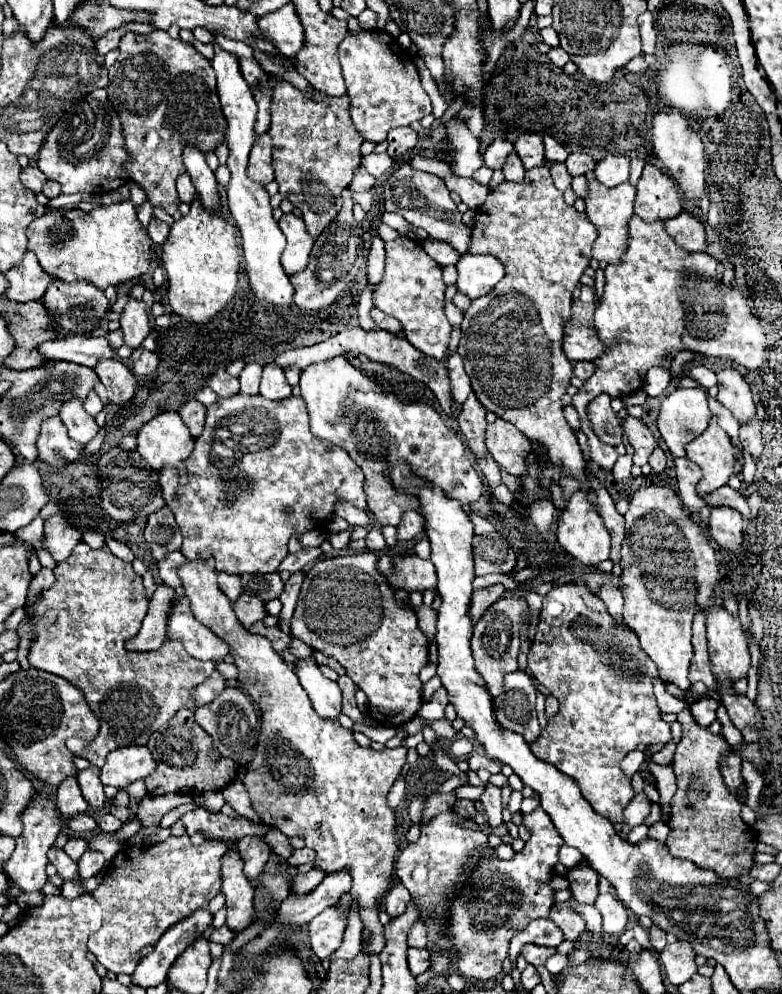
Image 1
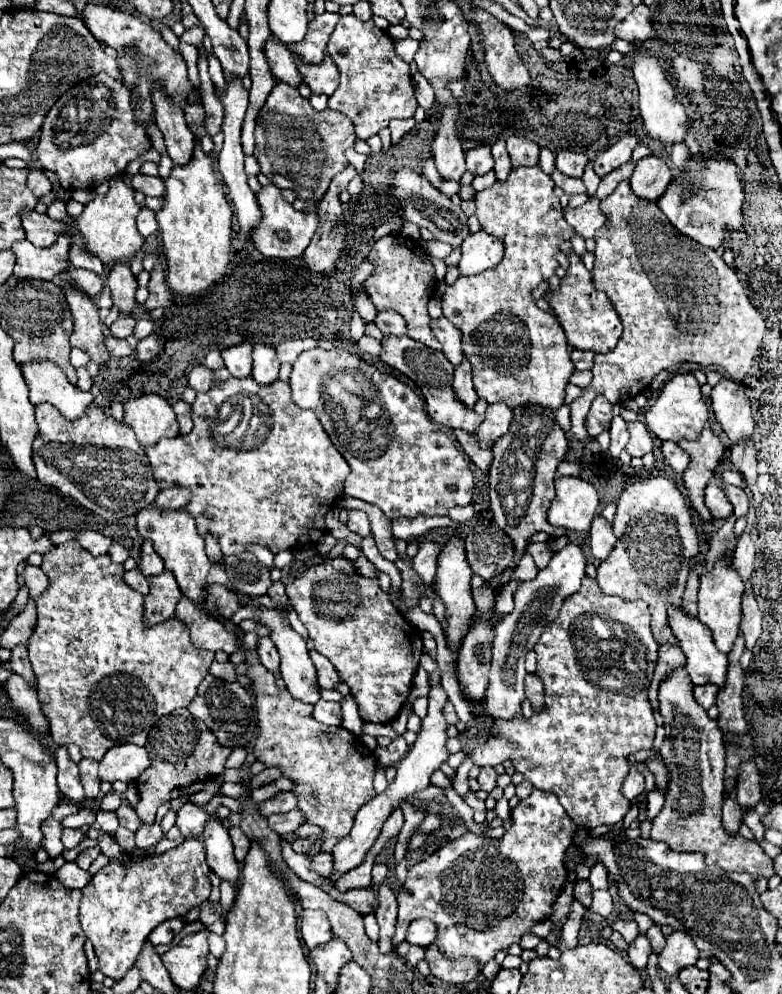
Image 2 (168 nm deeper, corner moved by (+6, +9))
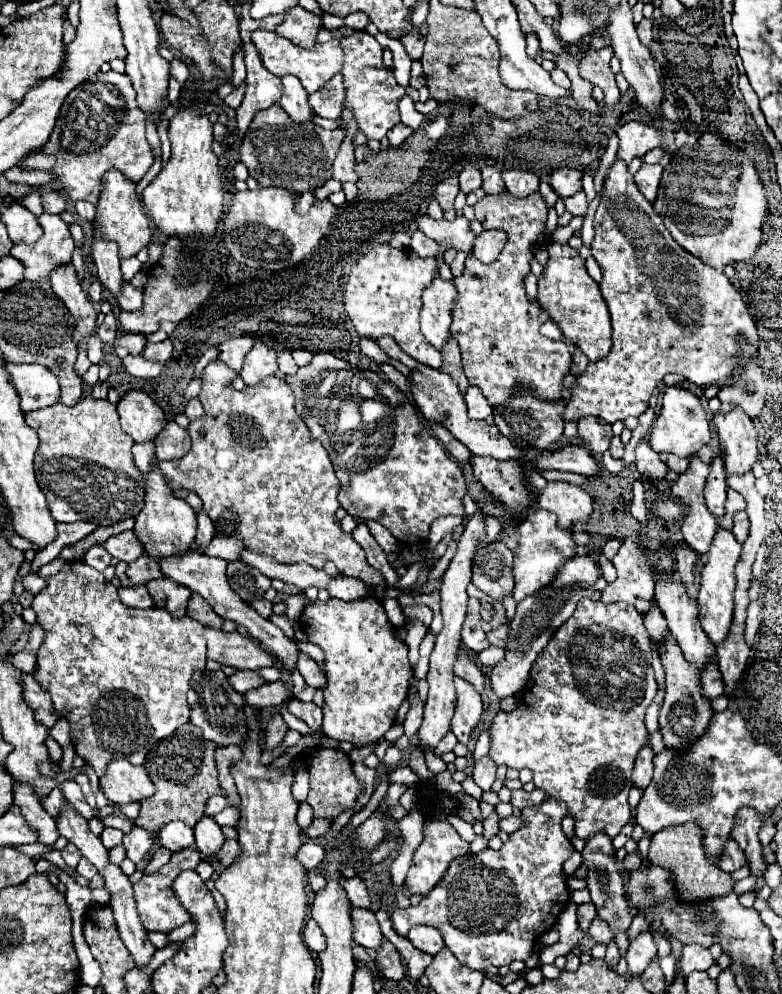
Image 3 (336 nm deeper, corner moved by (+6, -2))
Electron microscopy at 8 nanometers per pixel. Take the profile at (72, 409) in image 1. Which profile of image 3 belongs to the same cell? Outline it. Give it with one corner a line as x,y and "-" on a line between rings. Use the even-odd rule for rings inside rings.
5,364
5,370
19,394
19,406
23,412
47,408
59,402
61,388
49,368
37,364

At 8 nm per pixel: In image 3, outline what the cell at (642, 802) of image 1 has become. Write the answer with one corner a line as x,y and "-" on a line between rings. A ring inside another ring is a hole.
649,740
643,744
643,748
637,754
635,768
633,768
633,784
639,788
645,788
649,784
649,778
653,776
653,750

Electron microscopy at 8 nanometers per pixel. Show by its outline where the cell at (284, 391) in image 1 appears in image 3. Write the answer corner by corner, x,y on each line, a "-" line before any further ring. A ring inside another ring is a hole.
255,342
249,354
245,356
239,376
247,386
253,386
261,378
271,376
275,372
277,372
277,352
273,352
273,348
269,348
263,342

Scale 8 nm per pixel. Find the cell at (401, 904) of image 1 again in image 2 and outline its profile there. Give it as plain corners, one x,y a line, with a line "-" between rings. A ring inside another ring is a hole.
381,885
377,889
377,923
381,927
381,937
379,937
379,949
381,953
391,953
391,937
397,921
397,895
389,885

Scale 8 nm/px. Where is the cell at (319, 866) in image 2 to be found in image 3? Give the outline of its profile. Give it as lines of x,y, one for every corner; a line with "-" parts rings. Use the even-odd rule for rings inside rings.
339,878
341,886
347,890
353,908
371,908
367,886
361,878

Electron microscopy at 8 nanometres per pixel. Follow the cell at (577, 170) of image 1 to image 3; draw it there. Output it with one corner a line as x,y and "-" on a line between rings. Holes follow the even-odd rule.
559,168
551,174
549,184
559,198
565,198
565,196
573,196
575,192
581,190
581,176
583,174
575,168

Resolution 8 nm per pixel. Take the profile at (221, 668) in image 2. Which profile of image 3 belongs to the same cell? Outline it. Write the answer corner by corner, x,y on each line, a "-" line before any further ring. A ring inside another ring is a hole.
237,670
237,672
229,678
229,684
231,684
239,694
245,694
245,692
249,692
249,690
253,690
253,688
259,688
259,686
267,684
267,682
263,680
261,674
253,672
253,670

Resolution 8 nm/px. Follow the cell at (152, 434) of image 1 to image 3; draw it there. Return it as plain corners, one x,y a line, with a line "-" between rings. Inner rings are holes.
129,390
121,396
117,404
117,414
121,420
121,428
135,440
155,440
155,436
165,428
161,420
165,420
165,412
139,390

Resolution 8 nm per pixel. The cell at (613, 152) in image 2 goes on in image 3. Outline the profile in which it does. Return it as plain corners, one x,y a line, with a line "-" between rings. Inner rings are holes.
627,122
619,128
619,152
621,160
631,162
633,158
641,158
647,150
661,146
661,134
655,126
643,122

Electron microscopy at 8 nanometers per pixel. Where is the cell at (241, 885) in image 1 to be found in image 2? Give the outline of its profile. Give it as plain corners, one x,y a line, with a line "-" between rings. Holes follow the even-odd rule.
211,821
205,827
203,843
207,849
207,863
209,867
219,875
219,879
225,879
233,885
237,885
239,879
239,863
233,855
233,841
223,825
217,825
217,821

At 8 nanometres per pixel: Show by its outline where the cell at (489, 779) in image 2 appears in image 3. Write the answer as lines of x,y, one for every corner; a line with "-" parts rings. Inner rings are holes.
483,756
483,758
475,760
475,764
473,764
475,784
483,790
491,790
491,784
495,780
495,768
497,768
497,764
493,764
493,760
489,756

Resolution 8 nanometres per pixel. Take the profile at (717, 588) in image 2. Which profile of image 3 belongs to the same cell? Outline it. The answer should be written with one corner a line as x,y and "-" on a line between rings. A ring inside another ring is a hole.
719,530
711,542
709,548
709,560
703,566
701,572
701,588
699,588
699,622
703,628
707,628
707,636
713,644
719,644
721,640
725,640
725,636
729,634
729,626
733,620
733,592
735,592
735,564
739,560
741,554
741,544
737,544
733,532
727,530

